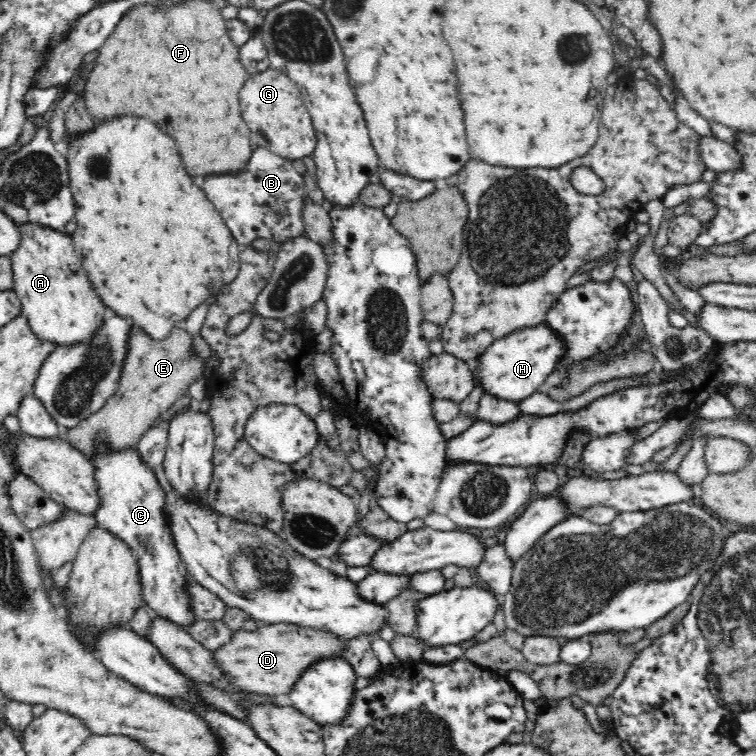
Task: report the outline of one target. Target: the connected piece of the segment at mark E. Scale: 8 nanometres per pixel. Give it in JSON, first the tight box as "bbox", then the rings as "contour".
{"bbox":[67,325,208,457],"contour":[[[183,325],[175,327],[163,340],[152,339],[137,326],[132,328],[118,392],[102,410],[69,429],[67,441],[87,457],[92,454],[92,442],[98,434],[105,436],[107,448],[111,450],[137,448],[140,436],[156,425],[160,412],[168,410],[180,397],[193,393],[195,380],[207,374],[208,358],[199,356],[192,340],[193,336]]]}

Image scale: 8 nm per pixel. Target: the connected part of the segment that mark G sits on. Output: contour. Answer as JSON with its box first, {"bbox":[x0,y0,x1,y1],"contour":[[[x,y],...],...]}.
{"bbox":[240,67,317,161],"contour":[[[270,67],[266,72],[250,76],[240,90],[240,108],[244,122],[252,130],[252,142],[256,142],[256,146],[260,146],[262,138],[266,142],[264,148],[291,161],[303,159],[314,152],[317,136],[314,136],[313,122],[310,122],[298,86],[286,74]]]}

